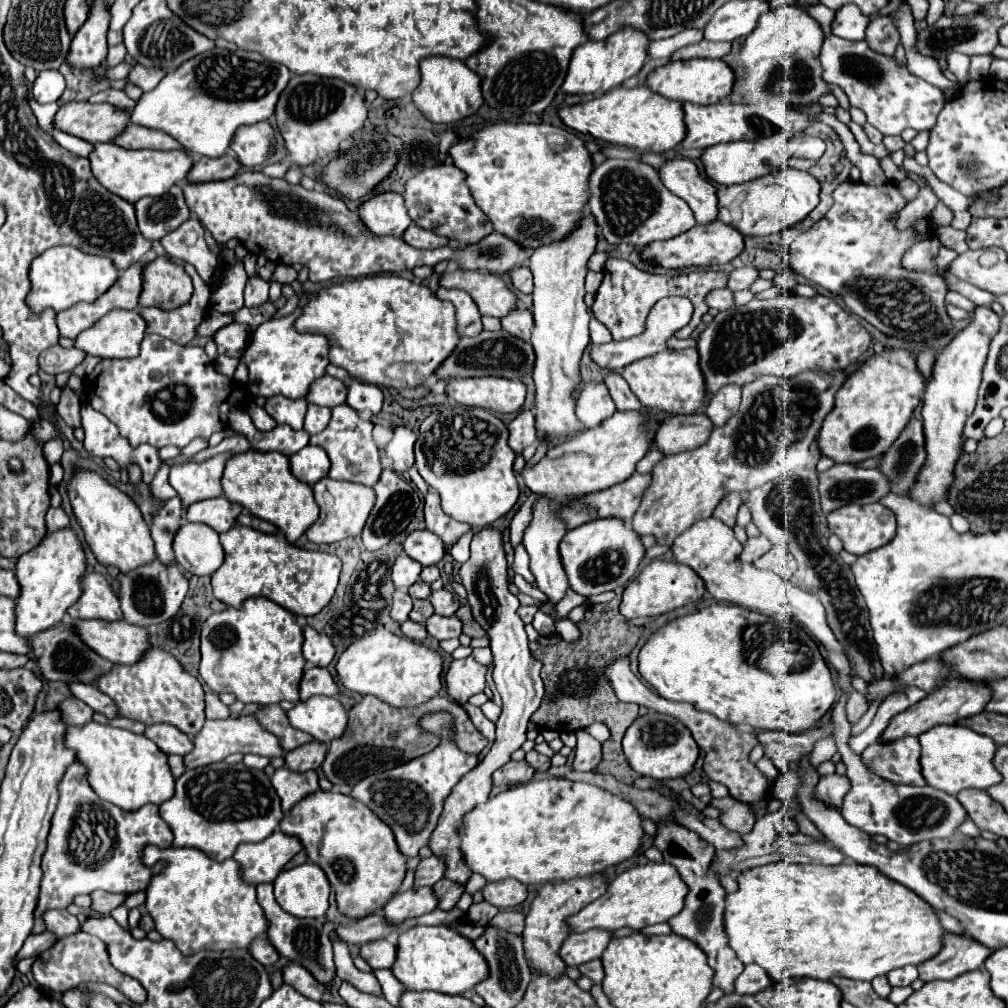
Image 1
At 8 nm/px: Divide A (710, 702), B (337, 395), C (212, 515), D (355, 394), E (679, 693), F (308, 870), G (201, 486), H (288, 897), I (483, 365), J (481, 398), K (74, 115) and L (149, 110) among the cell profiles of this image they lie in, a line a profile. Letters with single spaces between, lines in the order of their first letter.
A E
B
C
D
F H
G
I
J
K
L

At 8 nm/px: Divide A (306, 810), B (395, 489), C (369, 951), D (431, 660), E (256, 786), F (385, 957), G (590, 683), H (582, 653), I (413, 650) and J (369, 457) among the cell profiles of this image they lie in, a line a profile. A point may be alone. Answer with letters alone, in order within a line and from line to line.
A
B
C F
D I
E
G H
J

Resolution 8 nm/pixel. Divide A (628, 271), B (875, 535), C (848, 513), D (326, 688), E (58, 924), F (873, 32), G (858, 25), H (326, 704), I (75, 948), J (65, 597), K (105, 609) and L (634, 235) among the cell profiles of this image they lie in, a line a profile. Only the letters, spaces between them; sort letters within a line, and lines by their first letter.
A
B C
D
E
F
G
H
I
J
K
L

